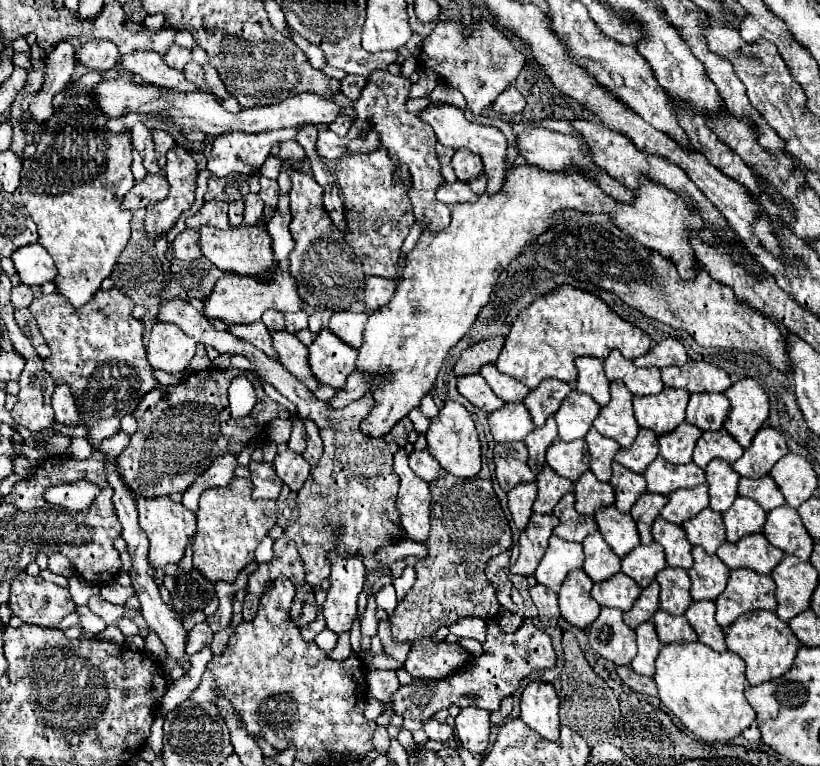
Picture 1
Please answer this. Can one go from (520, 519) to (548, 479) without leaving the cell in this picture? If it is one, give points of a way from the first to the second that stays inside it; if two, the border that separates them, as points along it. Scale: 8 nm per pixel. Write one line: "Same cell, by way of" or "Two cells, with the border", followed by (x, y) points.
Two cells, with the border (533, 513), (533, 505), (537, 498), (537, 484), (535, 481)

